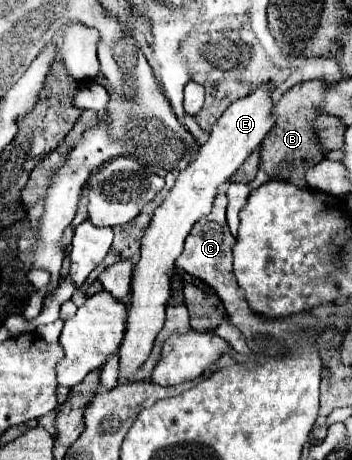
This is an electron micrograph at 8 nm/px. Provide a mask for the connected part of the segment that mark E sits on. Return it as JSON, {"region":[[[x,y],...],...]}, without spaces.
{"region":[[[267,82],[261,84],[255,92],[249,96],[235,100],[225,114],[217,120],[213,126],[209,140],[201,144],[199,156],[193,164],[187,166],[177,176],[177,182],[165,202],[155,210],[153,220],[149,228],[145,230],[141,238],[141,260],[135,266],[133,272],[133,284],[131,284],[131,306],[129,306],[129,318],[127,318],[127,332],[119,348],[119,376],[117,382],[129,382],[133,374],[143,366],[143,362],[149,358],[155,336],[163,328],[165,322],[165,306],[171,296],[171,274],[175,270],[175,260],[183,252],[183,242],[191,230],[191,226],[207,216],[211,212],[213,198],[223,182],[227,182],[237,168],[249,158],[249,154],[259,148],[267,132],[275,124],[273,116],[273,92],[275,84]]]}

